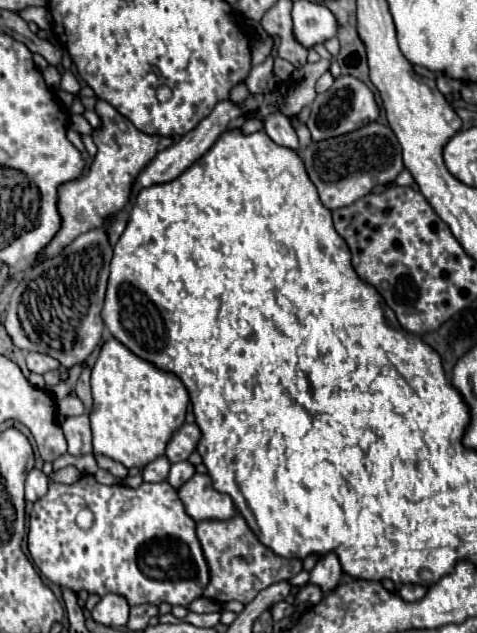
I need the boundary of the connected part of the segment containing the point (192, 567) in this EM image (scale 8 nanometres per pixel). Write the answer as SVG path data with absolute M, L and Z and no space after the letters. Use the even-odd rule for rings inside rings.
M83 475L73 485L49 483L47 495L35 501L31 509L27 547L33 563L51 583L71 589L73 593L85 589L101 597L107 593L121 593L129 605L139 605L141 601L153 601L153 605L161 605L165 601L171 605L187 605L201 597L209 583L209 567L205 565L205 557L195 535L195 521L185 513L177 491L167 481L141 483L137 489L123 483L101 485L93 475ZM81 509L89 509L95 515L89 529L79 529L75 523Z

